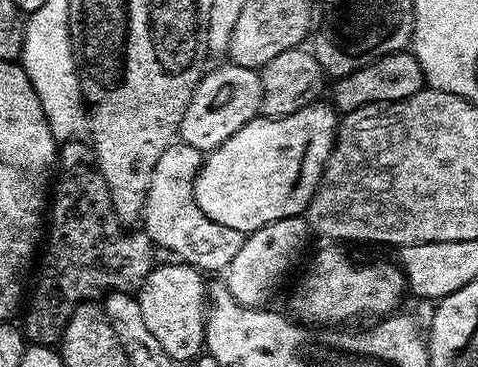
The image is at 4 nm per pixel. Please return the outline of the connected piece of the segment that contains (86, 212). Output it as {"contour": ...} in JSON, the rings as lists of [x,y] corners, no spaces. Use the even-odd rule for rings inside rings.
{"contour":[[[83,139],[62,142],[58,150],[57,176],[53,181],[53,196],[49,201],[49,229],[50,225],[51,234],[48,237],[46,234],[43,258],[41,253],[37,261],[39,278],[35,281],[35,290],[32,293],[30,290],[26,302],[27,314],[21,320],[21,328],[30,344],[55,347],[63,337],[65,323],[69,323],[78,305],[94,302],[108,293],[135,293],[143,286],[153,268],[153,246],[146,232],[131,233],[135,231],[128,231],[119,224],[109,199],[109,187],[105,187],[105,179],[95,164],[92,146]]]}

